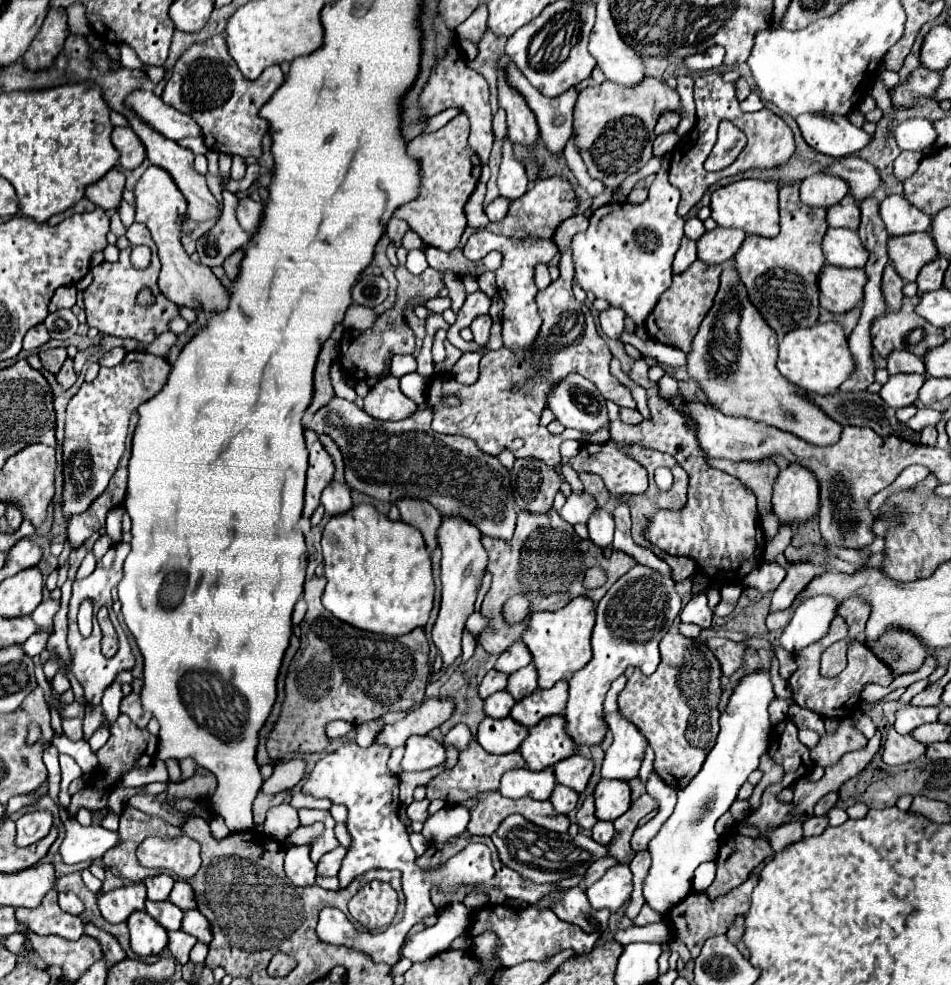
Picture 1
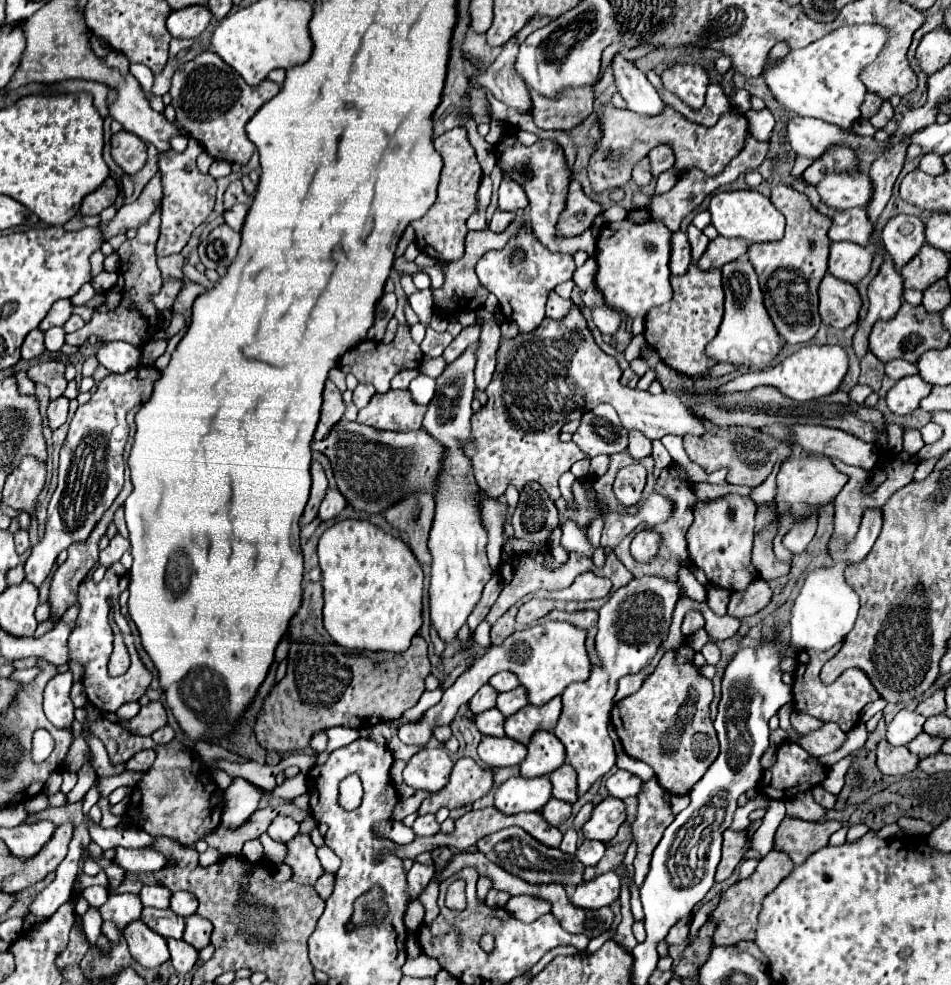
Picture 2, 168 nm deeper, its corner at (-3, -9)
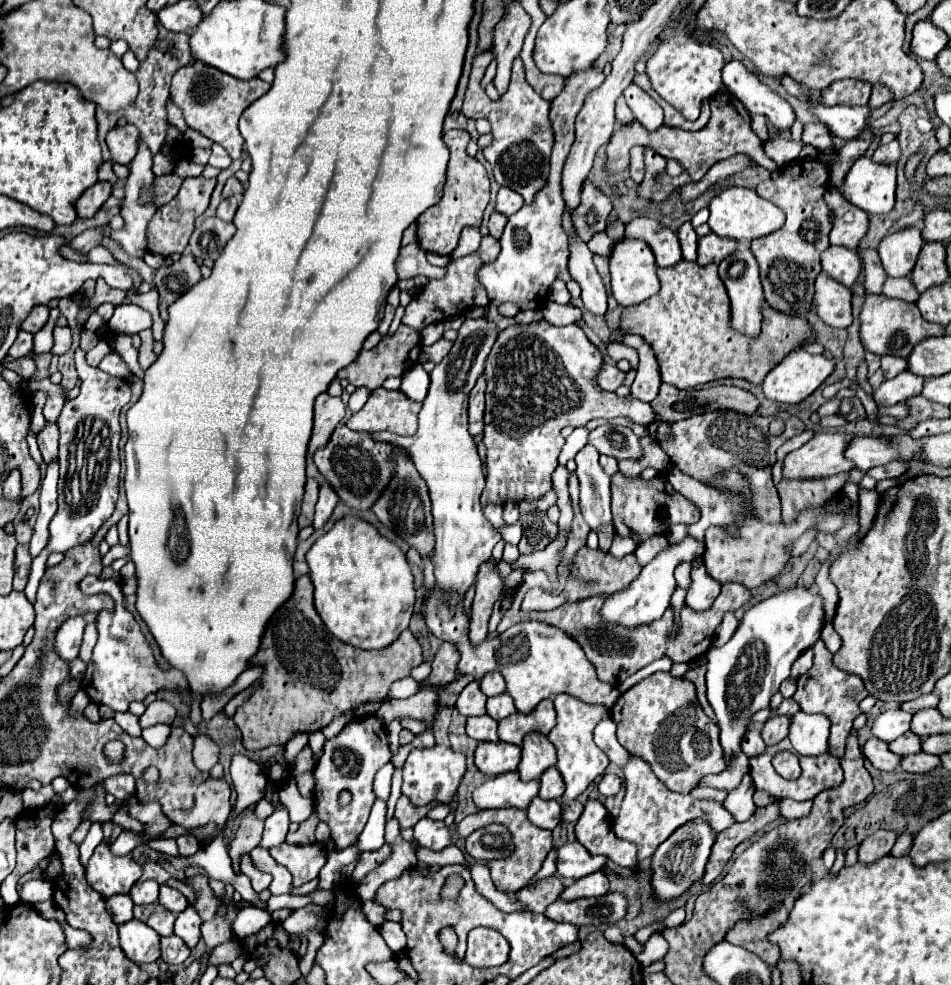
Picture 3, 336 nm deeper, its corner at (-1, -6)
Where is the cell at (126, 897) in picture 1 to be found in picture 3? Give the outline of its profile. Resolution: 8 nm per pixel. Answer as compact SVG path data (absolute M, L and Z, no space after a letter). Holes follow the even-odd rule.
M112 895L112 897L108 897L106 899L106 909L118 925L122 925L122 923L126 923L134 917L132 915L134 901L130 899L130 895Z

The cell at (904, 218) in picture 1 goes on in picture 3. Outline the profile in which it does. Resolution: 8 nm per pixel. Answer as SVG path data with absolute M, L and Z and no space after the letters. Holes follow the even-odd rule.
M904 227L886 235L878 245L878 253L888 277L908 277L922 245L924 239L918 227Z

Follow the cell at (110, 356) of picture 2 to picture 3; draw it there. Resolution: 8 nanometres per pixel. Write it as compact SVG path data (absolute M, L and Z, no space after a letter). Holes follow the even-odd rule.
M112 349L104 355L104 359L100 361L98 367L100 367L104 373L110 373L110 375L120 377L120 379L128 379L128 377L130 377L128 367L124 365L124 359L120 357L120 353L114 353Z

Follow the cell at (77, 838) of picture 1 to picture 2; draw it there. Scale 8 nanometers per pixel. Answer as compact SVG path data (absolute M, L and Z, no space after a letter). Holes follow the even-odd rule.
M116 848L116 858L114 858L126 872L136 872L136 874L146 874L146 872L158 872L174 860L166 858L158 850L152 848L140 848L140 850L126 850L126 848Z

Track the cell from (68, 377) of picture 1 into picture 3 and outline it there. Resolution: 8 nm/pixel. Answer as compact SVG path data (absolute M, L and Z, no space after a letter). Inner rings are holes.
M46 421L42 431L38 433L38 447L46 463L50 463L58 455L58 423Z

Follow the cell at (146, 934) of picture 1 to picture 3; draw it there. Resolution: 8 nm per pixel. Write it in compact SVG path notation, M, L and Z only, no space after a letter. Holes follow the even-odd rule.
M138 919L120 925L120 947L124 955L138 965L160 959L160 935L146 923L138 923Z

